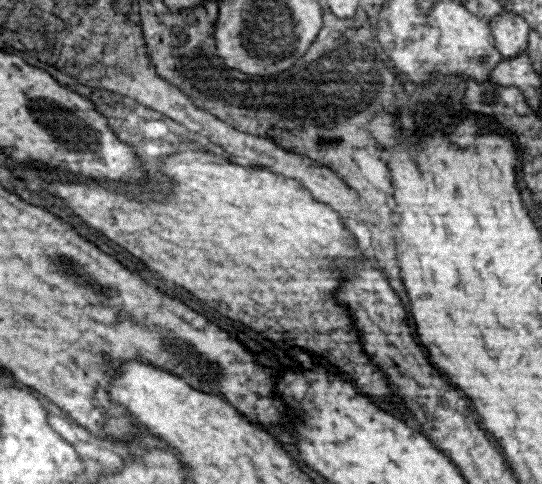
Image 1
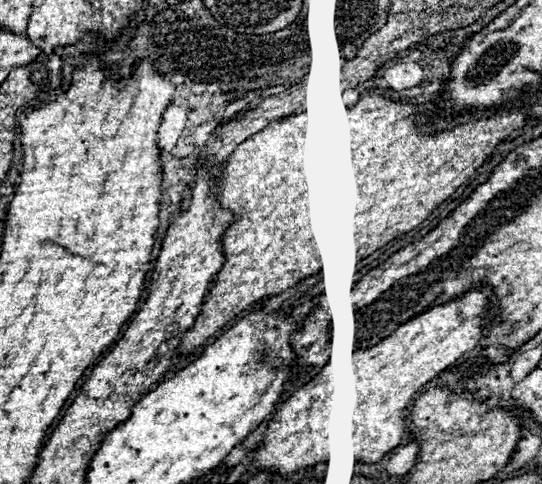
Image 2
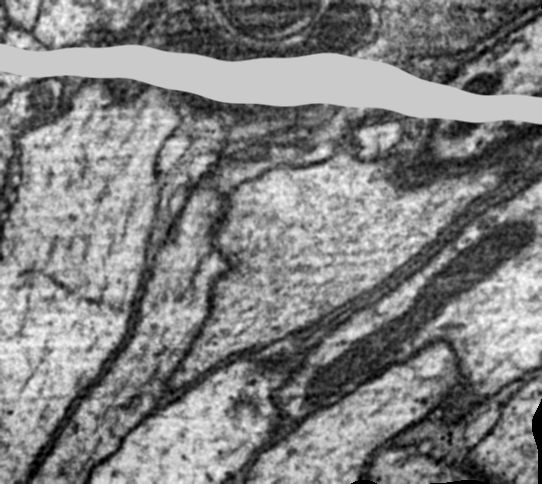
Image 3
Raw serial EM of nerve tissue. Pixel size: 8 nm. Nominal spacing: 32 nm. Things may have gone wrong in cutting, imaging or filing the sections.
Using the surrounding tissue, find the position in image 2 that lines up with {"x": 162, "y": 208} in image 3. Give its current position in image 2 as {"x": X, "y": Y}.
{"x": 172, "y": 178}

